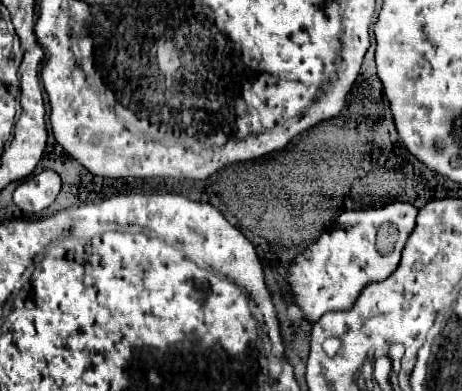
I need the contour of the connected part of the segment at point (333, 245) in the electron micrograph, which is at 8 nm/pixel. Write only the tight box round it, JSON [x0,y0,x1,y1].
[287,202,417,324]

